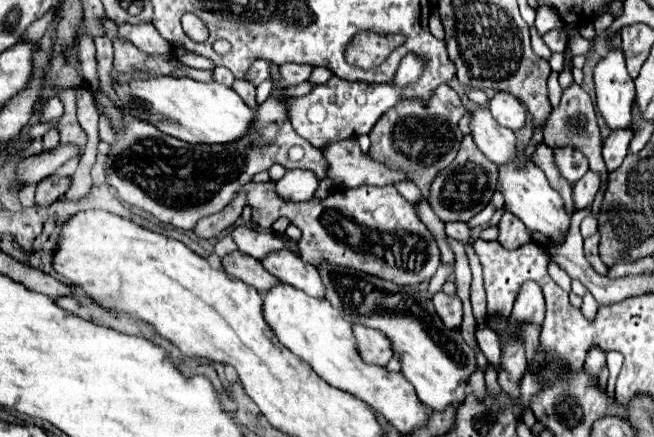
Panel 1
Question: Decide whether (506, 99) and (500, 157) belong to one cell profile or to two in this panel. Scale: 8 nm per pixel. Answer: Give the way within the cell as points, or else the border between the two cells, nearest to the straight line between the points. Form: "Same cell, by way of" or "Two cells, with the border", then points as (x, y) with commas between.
Two cells, with the border (488, 106), (490, 113), (492, 114), (492, 117), (494, 117), (494, 119), (497, 121), (497, 124), (503, 125), (505, 128), (511, 129), (515, 132)

